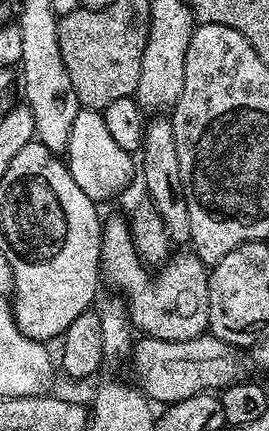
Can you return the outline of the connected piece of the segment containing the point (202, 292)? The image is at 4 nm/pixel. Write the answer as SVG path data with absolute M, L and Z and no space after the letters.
M121 218L104 219L101 227L101 272L104 281L109 281L117 291L123 295L124 305L130 323L141 329L142 335L158 338L159 340L191 340L195 336L206 333L209 328L209 270L196 254L174 253L156 272L150 273L146 265L141 262L133 247L128 221Z

